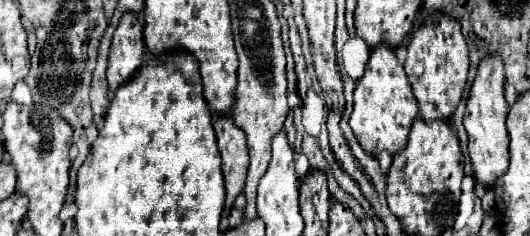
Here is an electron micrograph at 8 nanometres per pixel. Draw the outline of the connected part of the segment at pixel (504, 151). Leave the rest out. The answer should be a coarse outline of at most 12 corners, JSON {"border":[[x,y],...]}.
{"border":[[485,55],[463,119],[473,175],[493,185],[509,165],[505,69]]}

